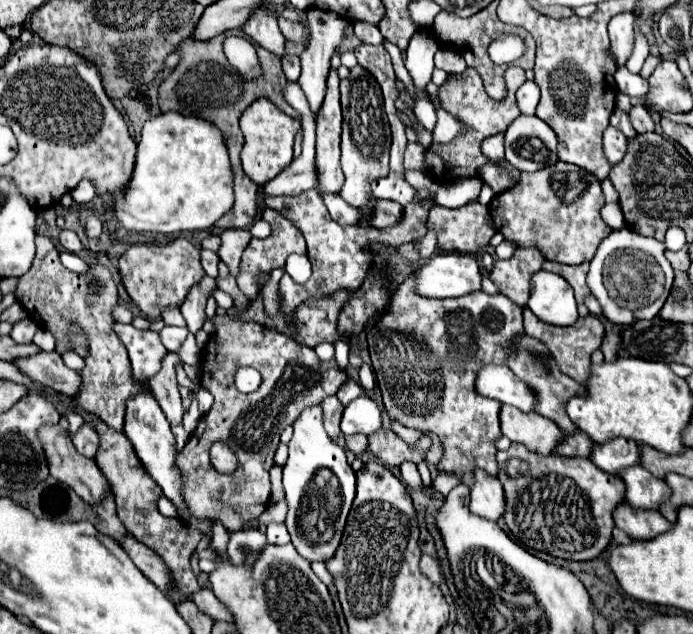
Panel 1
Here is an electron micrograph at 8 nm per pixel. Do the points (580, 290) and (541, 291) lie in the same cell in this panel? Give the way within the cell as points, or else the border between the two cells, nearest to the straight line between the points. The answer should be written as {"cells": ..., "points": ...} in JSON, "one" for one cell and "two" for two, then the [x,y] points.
{"cells":"two","points":[[542,270],[561,275],[568,282],[568,285],[570,285],[570,287],[572,287],[572,289],[574,290],[574,295],[577,304]]}

